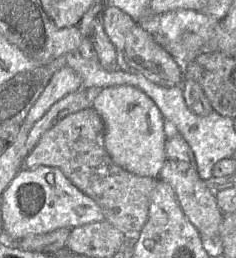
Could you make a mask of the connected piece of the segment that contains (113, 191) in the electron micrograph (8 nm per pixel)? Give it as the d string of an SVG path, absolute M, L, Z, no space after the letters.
M93 108L63 118L46 131L24 160L24 167L40 165L59 168L64 175L101 208L105 221L134 239L148 219L152 191L158 178L139 176L120 167L105 148L105 124Z

